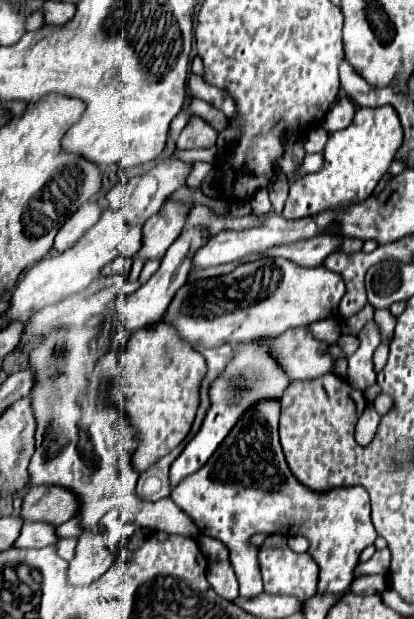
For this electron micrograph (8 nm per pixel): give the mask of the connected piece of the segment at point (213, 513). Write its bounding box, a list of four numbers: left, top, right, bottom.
[174,398,376,600]

